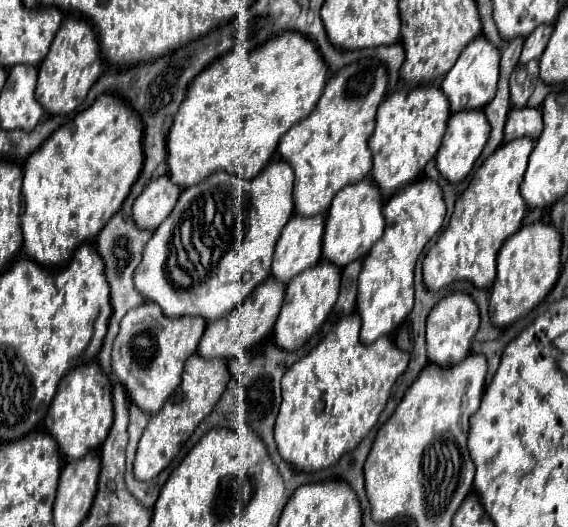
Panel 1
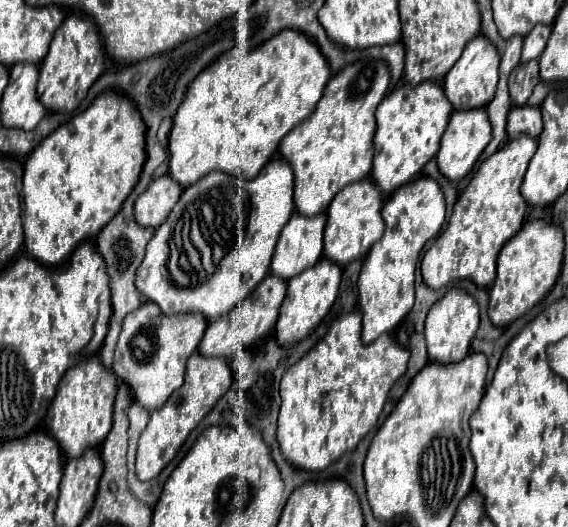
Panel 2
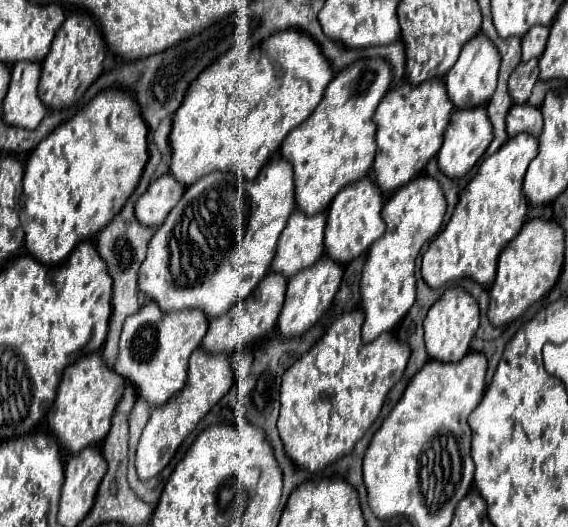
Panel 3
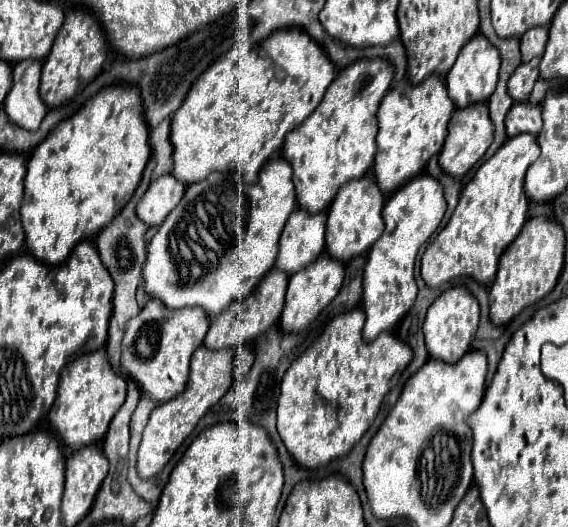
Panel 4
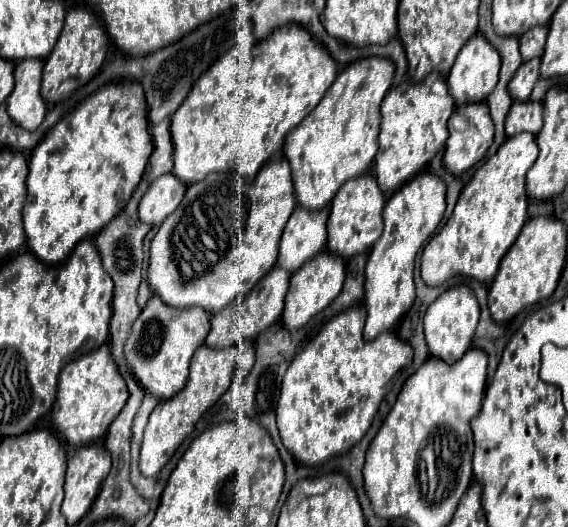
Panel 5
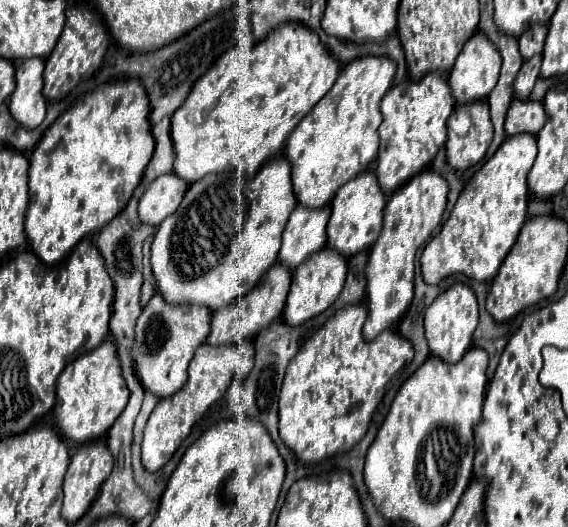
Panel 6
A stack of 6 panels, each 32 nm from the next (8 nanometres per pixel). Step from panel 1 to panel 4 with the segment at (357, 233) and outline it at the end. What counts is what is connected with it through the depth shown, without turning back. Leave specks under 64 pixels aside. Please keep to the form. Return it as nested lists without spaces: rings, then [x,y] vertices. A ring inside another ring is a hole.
[[[370,176],[346,182],[338,190],[338,194],[330,206],[330,212],[328,212],[326,252],[330,256],[336,256],[336,260],[344,260],[344,262],[358,254],[368,252],[372,248],[372,244],[384,232],[382,208],[384,208],[384,196],[382,196],[378,184]]]

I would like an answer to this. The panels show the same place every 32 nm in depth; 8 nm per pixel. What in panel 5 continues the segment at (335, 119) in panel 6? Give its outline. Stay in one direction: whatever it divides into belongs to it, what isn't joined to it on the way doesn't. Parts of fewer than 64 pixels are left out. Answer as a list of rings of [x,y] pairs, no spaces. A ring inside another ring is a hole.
[[[380,56],[360,58],[348,64],[328,96],[290,132],[284,144],[284,156],[292,166],[296,200],[302,208],[320,210],[330,204],[338,188],[364,174],[378,152],[380,100],[394,78],[394,62]]]

